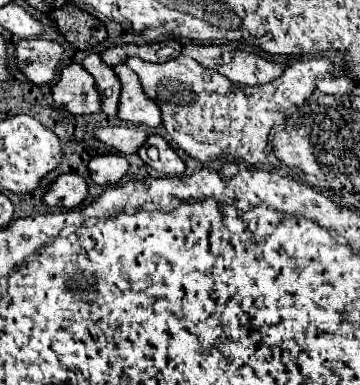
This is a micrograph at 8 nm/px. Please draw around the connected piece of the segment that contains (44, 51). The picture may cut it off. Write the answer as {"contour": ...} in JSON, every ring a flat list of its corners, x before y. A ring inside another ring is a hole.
{"contour":[[28,38,16,44,16,68,28,78,28,82,42,86,54,78,56,66,62,58,62,46,58,42]]}

